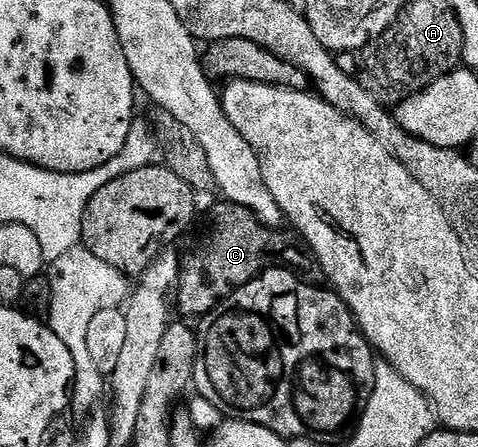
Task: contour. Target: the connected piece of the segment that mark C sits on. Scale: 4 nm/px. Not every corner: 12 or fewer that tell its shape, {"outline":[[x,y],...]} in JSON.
{"outline":[[219,201],[211,244],[182,260],[178,314],[208,315],[302,246]]}

